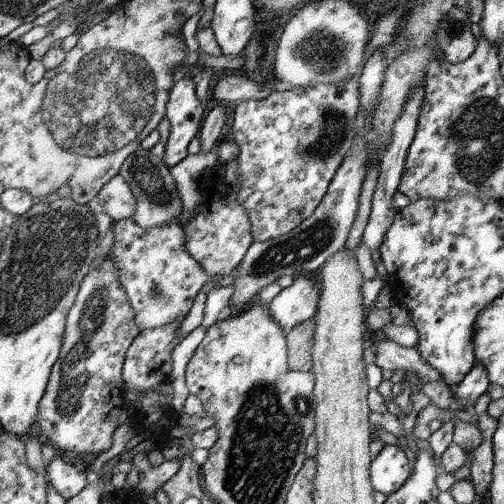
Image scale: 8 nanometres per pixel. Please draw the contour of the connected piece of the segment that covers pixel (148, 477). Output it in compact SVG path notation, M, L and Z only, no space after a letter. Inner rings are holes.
M147 453L136 454L132 458L136 468L144 473L142 478L139 478L137 484L137 492L144 493L149 497L154 497L156 490L178 472L181 463L176 459L165 460L160 466L151 465L148 461Z

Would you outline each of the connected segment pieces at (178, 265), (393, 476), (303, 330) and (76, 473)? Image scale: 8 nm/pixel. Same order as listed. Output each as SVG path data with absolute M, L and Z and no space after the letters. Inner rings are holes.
M132 218L115 224L111 252L140 329L155 329L176 319L184 320L198 290L206 284L208 276L202 264L187 251L186 244L187 234L180 222L144 228Z
M384 445L371 462L371 483L385 495L396 492L410 476L410 464L402 446Z
M314 318L297 324L289 334L289 364L299 371L313 368L313 334L315 333Z
M57 452L52 461L46 462L45 469L47 480L66 500L82 492L88 484L88 474L64 461L61 452Z

